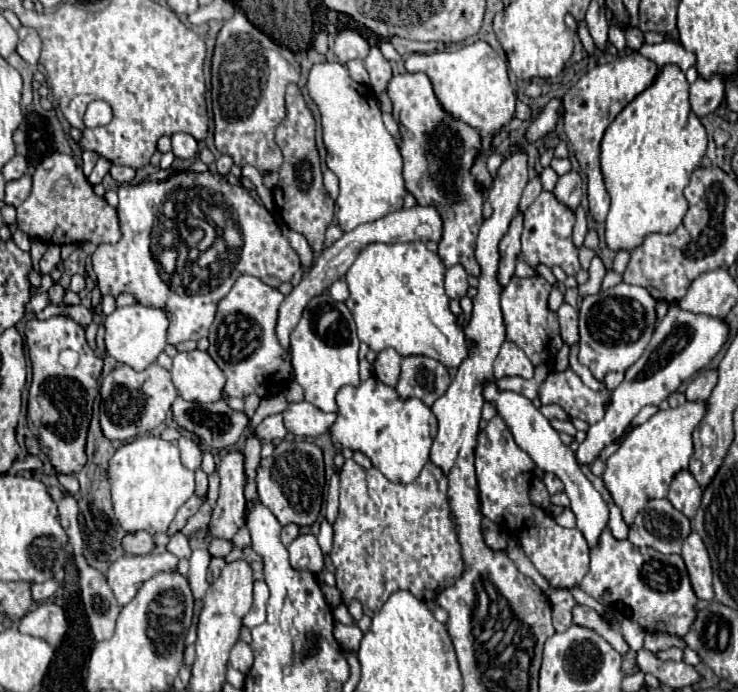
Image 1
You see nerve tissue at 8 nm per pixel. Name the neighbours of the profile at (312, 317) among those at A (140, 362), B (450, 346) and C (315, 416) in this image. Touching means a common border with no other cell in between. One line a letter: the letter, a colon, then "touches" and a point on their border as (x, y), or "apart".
A: apart
B: touches (353, 320)
C: touches (318, 407)

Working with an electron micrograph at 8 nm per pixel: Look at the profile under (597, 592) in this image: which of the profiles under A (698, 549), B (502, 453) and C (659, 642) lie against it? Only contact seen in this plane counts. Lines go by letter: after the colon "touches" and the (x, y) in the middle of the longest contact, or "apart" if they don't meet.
A: touches (689, 576)
B: touches (589, 566)
C: touches (664, 631)

